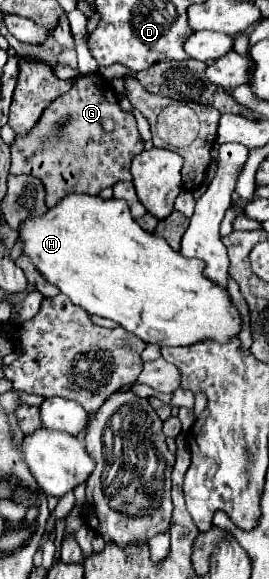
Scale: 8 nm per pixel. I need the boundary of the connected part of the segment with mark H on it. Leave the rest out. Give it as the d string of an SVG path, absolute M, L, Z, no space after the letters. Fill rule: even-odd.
M72 193L40 219L28 219L20 227L24 253L30 255L34 267L46 281L56 285L70 301L90 315L116 321L120 327L156 345L194 345L208 339L228 343L242 331L242 315L224 287L212 283L204 275L200 259L186 259L174 251L162 237L146 233L130 215L130 209L120 199L100 199L92 195Z

